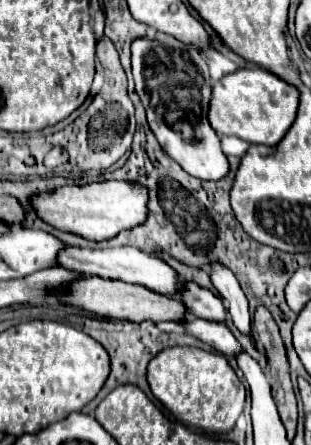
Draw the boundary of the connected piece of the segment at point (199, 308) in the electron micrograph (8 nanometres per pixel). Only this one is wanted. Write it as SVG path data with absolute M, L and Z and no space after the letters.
M191 282L189 292L185 292L185 300L189 300L189 308L193 308L193 316L205 318L211 322L225 322L227 308L223 300L207 288Z

